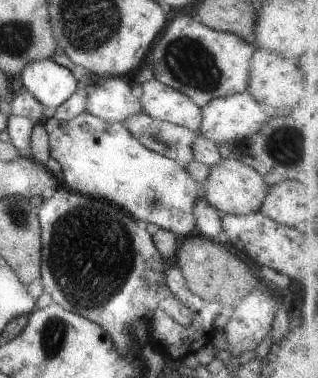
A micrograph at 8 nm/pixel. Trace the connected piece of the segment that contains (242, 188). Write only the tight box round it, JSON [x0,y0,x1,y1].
[202,158,269,215]

